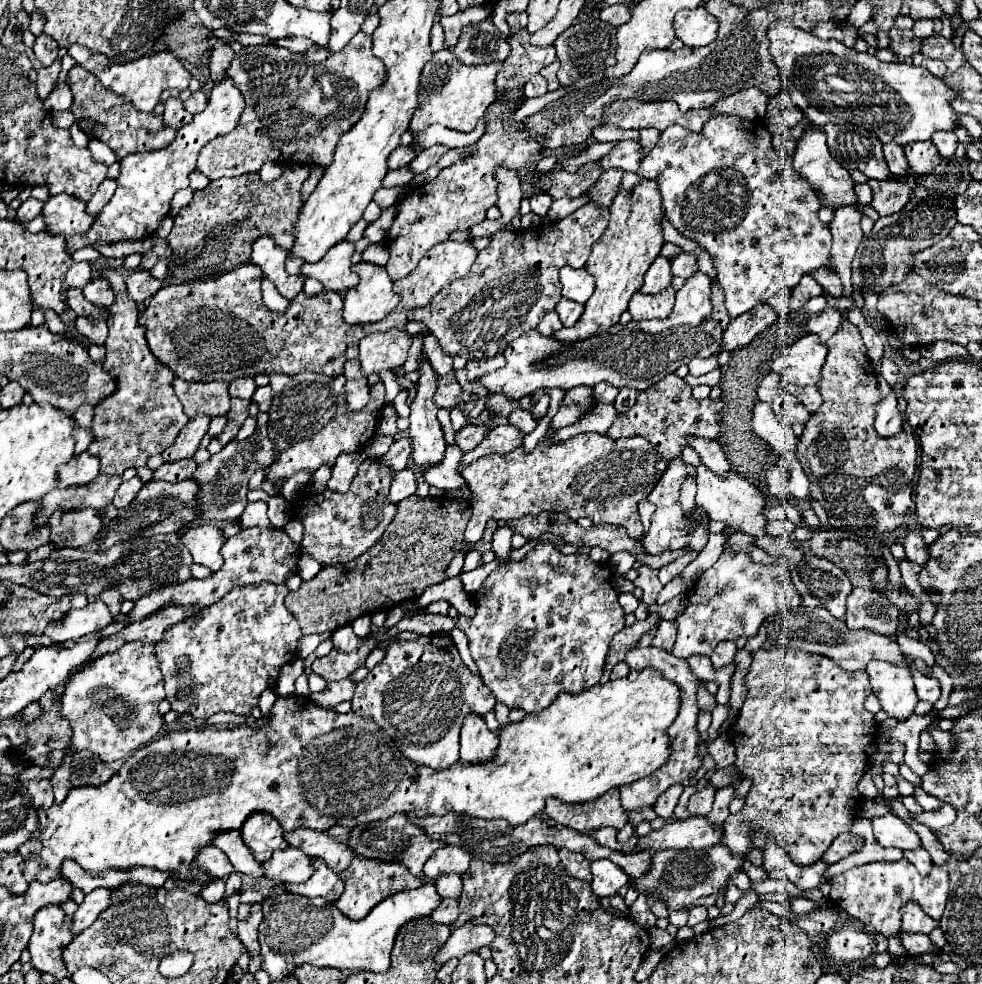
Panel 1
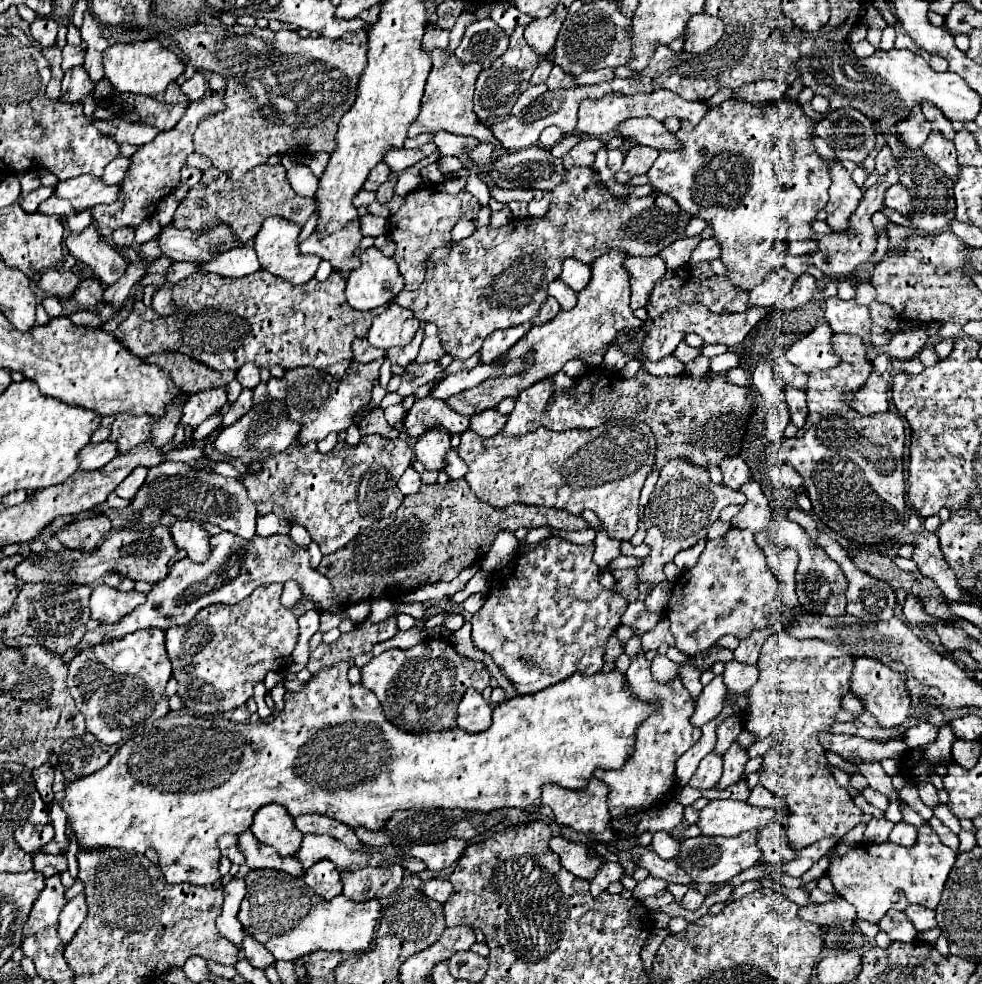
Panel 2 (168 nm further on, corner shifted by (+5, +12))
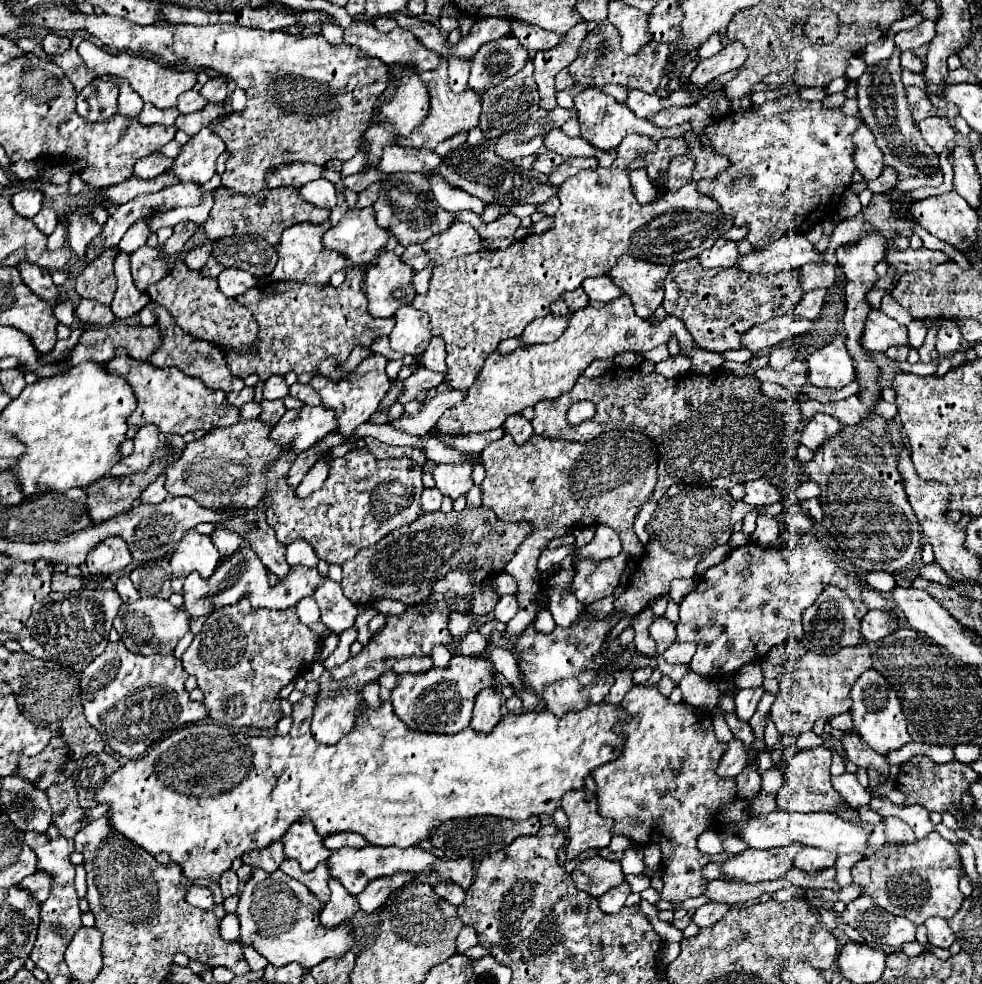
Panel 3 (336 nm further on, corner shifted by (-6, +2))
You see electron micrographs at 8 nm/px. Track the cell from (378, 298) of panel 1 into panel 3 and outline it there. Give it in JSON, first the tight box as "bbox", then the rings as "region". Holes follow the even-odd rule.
{"bbox":[365,252,415,318],"region":[[[381,252],[377,262],[367,266],[365,274],[365,294],[369,300],[369,314],[375,318],[389,318],[397,312],[397,308],[411,304],[415,298],[411,278],[413,278],[413,268],[409,264],[401,262],[401,258],[393,252]]]}

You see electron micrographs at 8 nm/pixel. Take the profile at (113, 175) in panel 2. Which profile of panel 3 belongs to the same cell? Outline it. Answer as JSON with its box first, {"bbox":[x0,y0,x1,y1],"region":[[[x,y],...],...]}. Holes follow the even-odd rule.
{"bbox":[133,152,175,178],"region":[[[155,152],[155,154],[149,154],[149,156],[145,156],[143,160],[139,160],[139,162],[135,164],[135,170],[133,170],[133,172],[135,172],[135,176],[139,176],[139,178],[155,178],[155,176],[159,176],[159,174],[171,170],[173,164],[175,164],[173,158],[167,158],[167,156]]]}

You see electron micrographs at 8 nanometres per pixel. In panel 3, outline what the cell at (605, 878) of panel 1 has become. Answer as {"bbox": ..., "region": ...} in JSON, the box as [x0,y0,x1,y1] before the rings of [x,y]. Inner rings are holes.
{"bbox":[597,882,631,914],"region":[[[623,882],[617,888],[611,888],[603,896],[597,898],[599,900],[599,908],[605,914],[617,914],[625,906],[625,900],[627,900],[629,894],[631,894],[631,886],[627,882]]]}

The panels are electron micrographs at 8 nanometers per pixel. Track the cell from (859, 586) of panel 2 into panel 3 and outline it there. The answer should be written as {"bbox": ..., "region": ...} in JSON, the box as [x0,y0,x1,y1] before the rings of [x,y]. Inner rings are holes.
{"bbox":[861,610,891,642],"region":[[[869,610],[861,624],[861,636],[867,642],[881,642],[891,632],[891,616],[883,610]]]}

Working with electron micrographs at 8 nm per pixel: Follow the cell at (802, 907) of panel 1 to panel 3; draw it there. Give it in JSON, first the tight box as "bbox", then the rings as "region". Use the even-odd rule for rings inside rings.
{"bbox":[841,896,915,946],"region":[[[859,896],[849,902],[841,920],[851,928],[861,928],[861,936],[869,944],[881,946],[901,946],[915,940],[915,924],[907,918],[889,914],[887,910],[873,904],[871,896]]]}

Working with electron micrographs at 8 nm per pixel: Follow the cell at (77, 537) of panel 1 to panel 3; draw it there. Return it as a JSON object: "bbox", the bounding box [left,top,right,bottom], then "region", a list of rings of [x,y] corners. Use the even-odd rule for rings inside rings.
{"bbox":[87,536,131,576],"region":[[[113,536],[111,540],[103,540],[99,548],[91,550],[87,556],[87,568],[95,576],[111,576],[131,564],[131,552],[123,538]]]}

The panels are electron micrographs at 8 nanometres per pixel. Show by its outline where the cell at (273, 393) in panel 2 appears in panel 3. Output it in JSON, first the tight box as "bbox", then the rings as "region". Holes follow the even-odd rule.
{"bbox":[291,382,321,406],"region":[[[295,382],[291,386],[291,396],[299,398],[303,404],[309,404],[309,406],[319,406],[321,404],[321,396],[315,392],[315,388],[311,388],[311,384]]]}

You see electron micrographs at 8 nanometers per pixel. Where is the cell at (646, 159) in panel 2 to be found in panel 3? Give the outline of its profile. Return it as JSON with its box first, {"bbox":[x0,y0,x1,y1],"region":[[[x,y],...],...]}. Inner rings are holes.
{"bbox":[661,156,695,190],"region":[[[677,156],[677,160],[671,160],[669,168],[661,172],[661,180],[667,184],[667,190],[679,190],[693,180],[693,168],[695,160],[691,156]]]}

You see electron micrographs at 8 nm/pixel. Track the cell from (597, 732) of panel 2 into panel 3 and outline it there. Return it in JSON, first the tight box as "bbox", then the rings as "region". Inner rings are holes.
{"bbox":[95,696,627,880],"region":[[[303,696],[295,706],[293,706],[293,724],[291,724],[291,732],[287,736],[245,736],[241,732],[233,732],[215,724],[193,724],[193,726],[185,726],[181,730],[177,730],[175,734],[171,734],[169,738],[165,738],[163,742],[159,742],[149,754],[145,754],[139,760],[129,760],[125,766],[121,766],[111,778],[107,778],[107,782],[103,784],[103,788],[95,794],[95,800],[99,804],[109,802],[111,810],[109,810],[109,818],[111,824],[117,832],[121,832],[123,836],[127,836],[129,840],[135,840],[135,844],[139,844],[141,848],[145,848],[149,854],[159,854],[159,852],[167,852],[171,856],[171,860],[175,860],[177,864],[181,864],[183,872],[187,874],[187,878],[195,880],[195,878],[207,878],[207,880],[219,880],[219,876],[231,868],[231,862],[237,856],[243,856],[247,850],[261,850],[273,842],[279,842],[285,834],[287,828],[303,818],[309,816],[317,828],[317,832],[325,838],[329,834],[335,832],[357,832],[363,838],[367,838],[369,844],[373,846],[399,846],[399,848],[407,848],[407,846],[417,846],[421,840],[427,840],[441,822],[445,820],[455,820],[455,818],[471,818],[471,816],[499,816],[499,818],[509,818],[515,822],[527,820],[529,816],[537,814],[537,816],[545,816],[545,814],[553,814],[555,808],[559,806],[559,800],[563,798],[565,792],[569,790],[579,790],[583,786],[585,776],[589,776],[595,768],[599,768],[601,764],[607,764],[615,758],[619,758],[621,750],[623,750],[623,738],[619,734],[613,732],[613,724],[627,720],[627,716],[623,716],[621,706],[613,706],[613,704],[593,704],[591,708],[585,708],[583,712],[571,712],[571,716],[565,718],[557,718],[553,712],[543,710],[543,712],[525,712],[525,714],[507,714],[499,720],[499,724],[493,728],[493,732],[489,734],[479,734],[473,728],[461,730],[457,734],[427,734],[427,732],[417,732],[407,728],[393,712],[389,702],[383,702],[383,706],[379,710],[371,710],[369,706],[363,706],[363,712],[357,720],[357,726],[353,728],[353,732],[349,736],[345,736],[343,740],[339,740],[335,746],[327,746],[327,744],[319,744],[311,730],[309,730],[309,722],[311,722],[311,714],[315,708],[315,696]]]}

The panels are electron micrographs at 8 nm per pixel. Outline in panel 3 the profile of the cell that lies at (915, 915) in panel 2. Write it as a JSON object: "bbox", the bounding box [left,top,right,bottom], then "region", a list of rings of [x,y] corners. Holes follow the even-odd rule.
{"bbox":[927,918,955,948],"region":[[[931,918],[927,920],[927,942],[935,948],[949,948],[955,942],[955,934],[945,920]]]}

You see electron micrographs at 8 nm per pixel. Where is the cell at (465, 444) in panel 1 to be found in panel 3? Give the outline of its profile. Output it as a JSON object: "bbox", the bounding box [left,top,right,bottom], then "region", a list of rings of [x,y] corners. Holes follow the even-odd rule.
{"bbox":[503,414,533,444],"region":[[[521,414],[509,416],[509,418],[505,420],[503,428],[507,428],[507,434],[511,434],[517,444],[525,444],[525,442],[533,436],[533,426],[531,426],[531,422],[525,420]]]}

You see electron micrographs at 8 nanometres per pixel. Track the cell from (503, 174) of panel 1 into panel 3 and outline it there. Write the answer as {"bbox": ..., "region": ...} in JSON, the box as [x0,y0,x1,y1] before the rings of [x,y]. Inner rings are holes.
{"bbox":[395,57,481,150],"region":[[[442,57],[441,62],[435,70],[429,72],[417,72],[417,76],[427,84],[429,90],[429,114],[423,120],[423,124],[419,124],[411,136],[405,138],[397,138],[395,142],[399,146],[411,146],[411,148],[431,148],[435,150],[435,146],[445,140],[451,138],[453,134],[461,132],[461,130],[471,130],[479,124],[479,114],[481,114],[481,96],[473,90],[465,90],[463,94],[455,94],[449,88],[448,75],[447,75],[447,58]]]}

